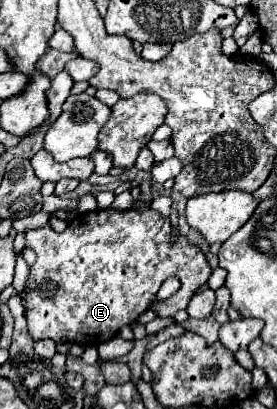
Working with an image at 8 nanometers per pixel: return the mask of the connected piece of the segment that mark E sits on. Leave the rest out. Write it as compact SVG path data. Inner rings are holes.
M106 208L106 210L96 210L96 212L86 212L86 214L78 214L74 220L70 220L68 228L64 232L54 232L50 226L44 226L44 228L38 228L38 230L31 230L25 234L26 246L32 248L36 252L36 262L30 266L30 274L28 274L28 280L26 280L26 288L24 288L24 294L22 294L22 306L24 306L24 314L26 314L26 322L28 322L28 334L34 338L34 340L44 340L44 338L52 338L56 344L60 342L70 342L70 344L84 344L84 346L98 346L102 342L106 342L108 338L116 336L118 330L122 326L128 326L128 324L134 324L138 320L138 316L150 308L150 304L154 302L156 298L156 292L158 288L162 286L162 282L170 276L176 276L180 282L182 282L182 288L168 300L160 302L158 304L158 316L168 316L172 318L178 310L184 310L188 300L194 296L194 292L206 284L208 276L212 274L212 268L208 266L202 250L198 246L192 246L188 244L186 238L178 238L178 242L174 246L170 246L170 222L164 220L156 210L148 208L148 210L114 210L114 208Z

